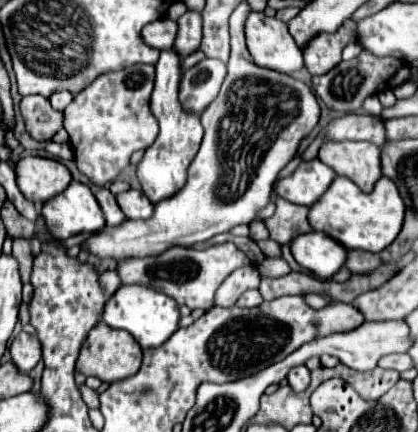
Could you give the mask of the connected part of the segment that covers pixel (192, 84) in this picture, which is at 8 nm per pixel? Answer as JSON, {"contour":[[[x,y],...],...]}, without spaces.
{"contour":[[[202,59],[192,69],[184,71],[180,79],[178,99],[186,113],[200,115],[220,91],[226,65],[216,59]]]}

